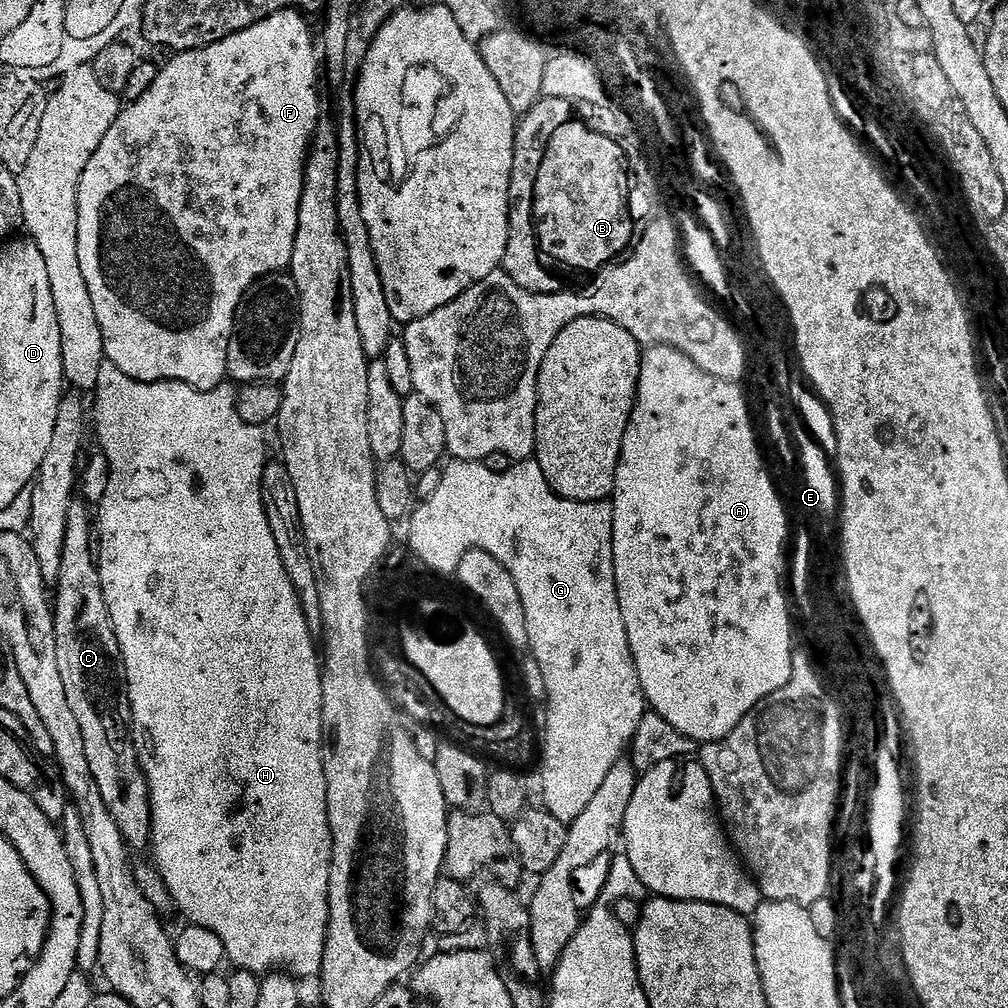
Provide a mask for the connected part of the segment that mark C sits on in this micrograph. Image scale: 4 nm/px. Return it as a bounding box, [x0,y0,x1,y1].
[54,502,152,853]

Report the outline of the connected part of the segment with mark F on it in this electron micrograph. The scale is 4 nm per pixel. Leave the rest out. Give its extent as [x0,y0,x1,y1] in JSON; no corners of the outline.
[78,10,322,392]

